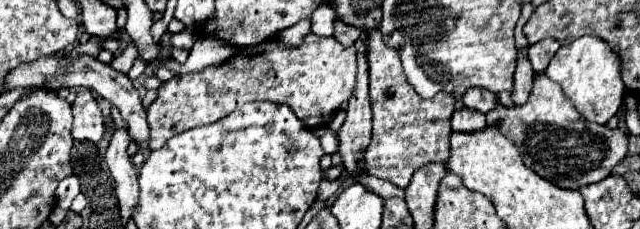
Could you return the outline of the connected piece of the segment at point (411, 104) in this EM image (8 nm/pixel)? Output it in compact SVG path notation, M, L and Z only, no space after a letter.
M380 30L368 36L368 64L370 64L370 98L372 98L372 140L366 148L366 172L376 178L390 180L398 188L406 188L416 170L430 162L444 164L450 156L450 118L456 110L456 98L440 92L424 100L402 76L398 52L382 42Z

